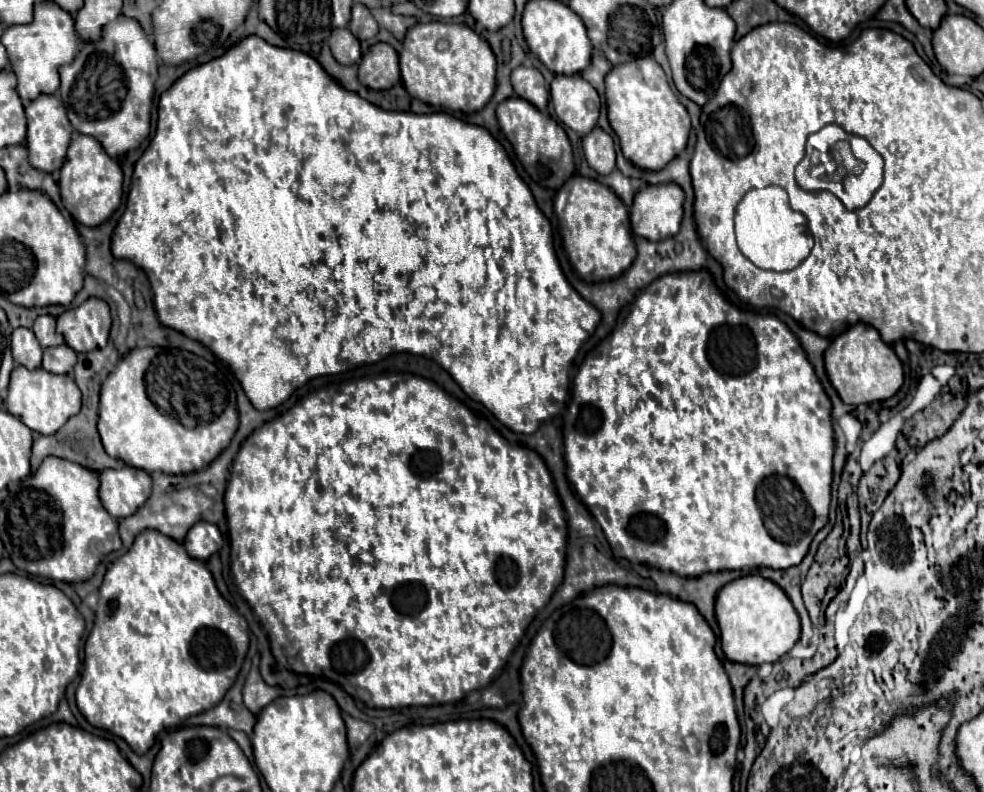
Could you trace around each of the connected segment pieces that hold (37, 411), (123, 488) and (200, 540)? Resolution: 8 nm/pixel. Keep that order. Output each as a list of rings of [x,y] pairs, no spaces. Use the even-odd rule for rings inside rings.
[[[20,365],[10,375],[8,397],[4,403],[8,411],[12,415],[18,415],[22,423],[28,425],[32,431],[40,435],[54,435],[72,415],[80,411],[82,395],[70,375],[56,375],[56,373],[44,371],[42,367],[26,369]]]
[[[122,467],[100,471],[100,501],[104,509],[120,519],[136,513],[136,509],[148,499],[152,479],[144,469]]]
[[[200,521],[188,531],[184,547],[194,559],[208,561],[208,557],[222,547],[222,535],[214,523]]]

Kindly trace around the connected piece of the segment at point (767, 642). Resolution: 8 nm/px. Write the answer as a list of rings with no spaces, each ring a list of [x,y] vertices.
[[[748,575],[726,583],[716,597],[716,621],[720,627],[720,643],[722,651],[730,661],[746,663],[746,665],[762,665],[762,663],[776,663],[784,653],[788,653],[794,643],[800,639],[800,617],[792,607],[792,601],[776,583],[764,579],[760,575]]]

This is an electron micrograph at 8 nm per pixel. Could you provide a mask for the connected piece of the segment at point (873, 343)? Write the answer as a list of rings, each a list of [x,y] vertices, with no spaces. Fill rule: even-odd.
[[[866,323],[852,325],[848,331],[838,335],[830,343],[830,347],[824,353],[824,367],[832,387],[836,389],[840,399],[848,405],[890,399],[902,387],[902,381],[904,381],[902,363],[896,357],[894,349],[886,345],[880,339],[880,333]]]

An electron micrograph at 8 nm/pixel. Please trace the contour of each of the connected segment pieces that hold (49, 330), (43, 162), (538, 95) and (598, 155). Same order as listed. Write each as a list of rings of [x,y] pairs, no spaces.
[[[40,315],[34,321],[32,331],[34,331],[34,335],[36,335],[36,339],[40,341],[42,347],[52,347],[52,345],[64,343],[64,337],[58,333],[56,319],[52,315]]]
[[[40,95],[26,107],[26,119],[28,119],[28,137],[26,147],[30,153],[32,167],[48,173],[56,173],[66,157],[66,149],[72,137],[72,125],[66,119],[64,105],[56,95]]]
[[[526,65],[516,67],[512,71],[512,87],[514,87],[514,93],[518,97],[526,99],[528,103],[532,103],[542,113],[546,111],[548,89],[546,89],[546,81],[544,81],[542,73],[536,67],[526,67]]]
[[[594,127],[588,135],[582,137],[582,151],[588,165],[600,175],[608,175],[616,165],[614,139],[600,127]]]

